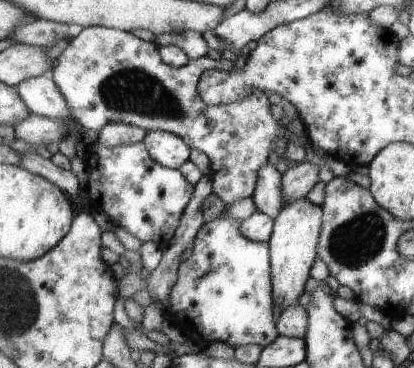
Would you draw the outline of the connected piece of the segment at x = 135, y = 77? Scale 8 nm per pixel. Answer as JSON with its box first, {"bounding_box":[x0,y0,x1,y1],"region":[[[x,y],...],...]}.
{"bounding_box":[50,25,294,204],"region":[[[90,25],[83,27],[83,29],[74,38],[68,41],[67,47],[56,59],[56,63],[50,74],[52,75],[54,82],[61,87],[62,94],[66,97],[66,102],[69,102],[70,110],[72,110],[72,116],[74,116],[77,122],[82,125],[85,130],[100,130],[109,123],[128,123],[144,128],[144,130],[147,131],[166,131],[174,135],[180,135],[183,139],[185,139],[185,142],[190,147],[200,150],[200,152],[204,152],[211,162],[209,174],[212,177],[214,194],[216,194],[220,200],[223,200],[224,204],[232,204],[232,202],[238,202],[244,200],[245,198],[253,197],[253,194],[257,190],[259,173],[266,166],[268,152],[274,148],[274,138],[276,138],[276,136],[288,136],[288,138],[285,138],[287,140],[287,146],[290,144],[290,140],[294,140],[294,138],[292,138],[292,136],[290,136],[284,128],[278,128],[278,122],[276,122],[276,120],[272,118],[272,114],[270,114],[270,102],[268,102],[268,97],[263,92],[260,92],[260,90],[253,90],[250,93],[250,98],[248,98],[248,100],[233,102],[232,104],[210,105],[204,101],[201,97],[199,89],[201,77],[209,70],[230,71],[233,69],[234,64],[236,64],[236,62],[229,61],[224,58],[213,60],[208,57],[200,57],[197,59],[189,59],[189,61],[182,67],[173,67],[162,60],[160,48],[155,43],[144,41],[134,35],[131,31]]]}

